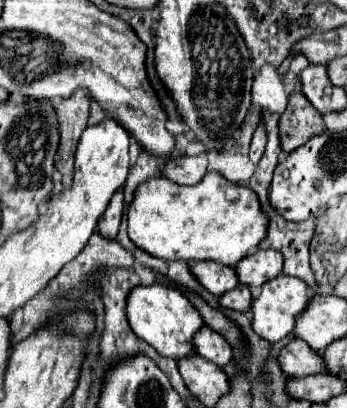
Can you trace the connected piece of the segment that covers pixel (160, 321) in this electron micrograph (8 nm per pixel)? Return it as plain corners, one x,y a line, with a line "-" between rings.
150,284
150,286
136,286
126,300
126,314
128,322
136,336
146,340
160,356
166,358
188,358
194,352
194,334
204,328
204,320
200,318
200,312
190,304
188,298
184,298
178,290
162,284

